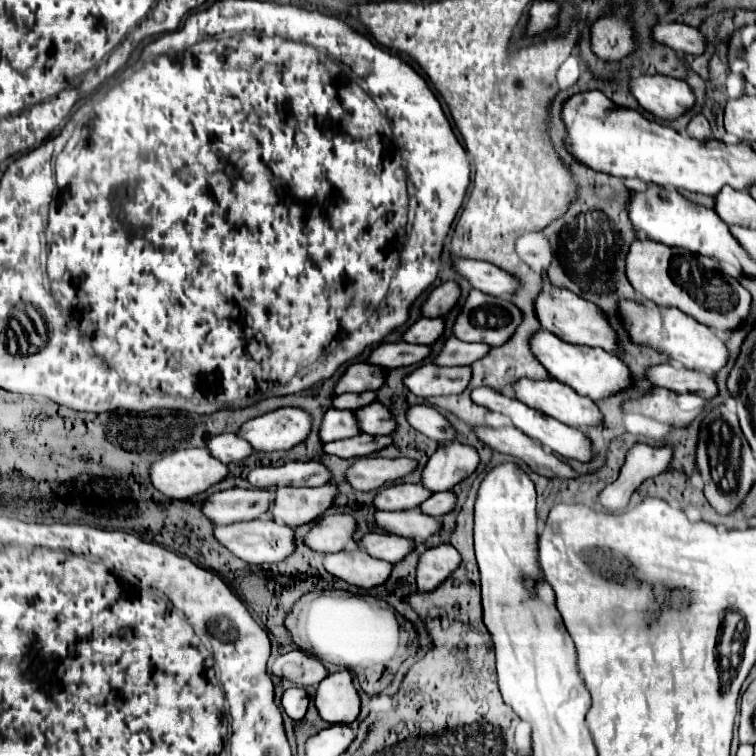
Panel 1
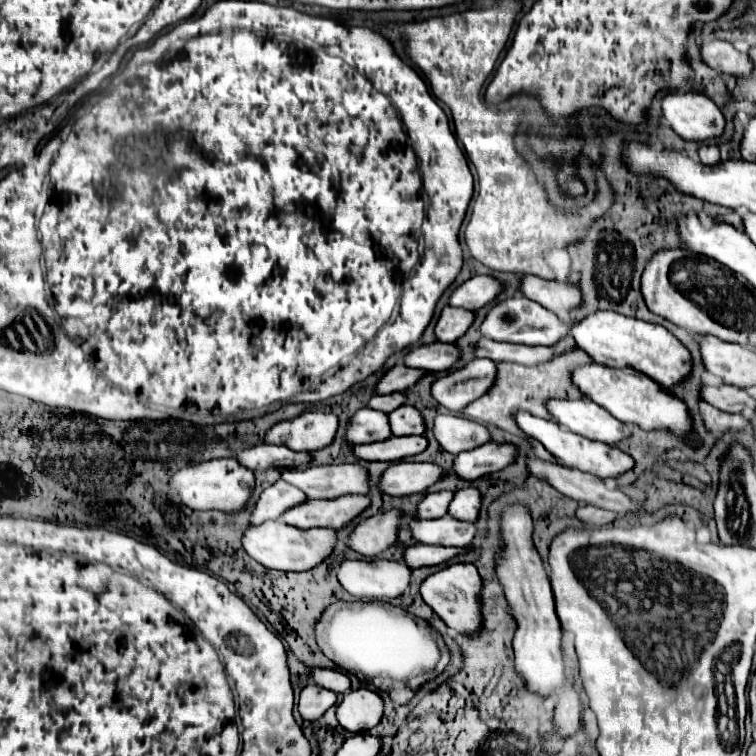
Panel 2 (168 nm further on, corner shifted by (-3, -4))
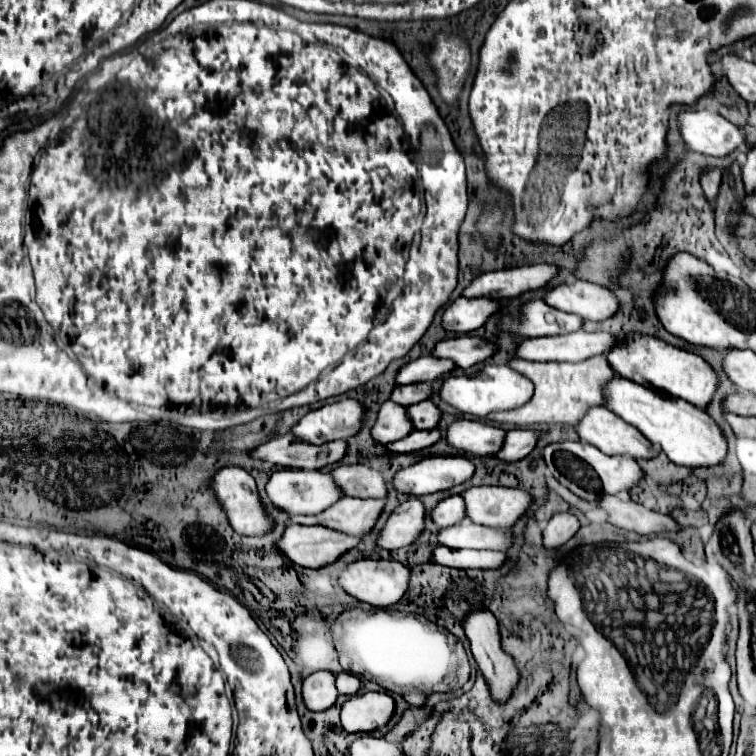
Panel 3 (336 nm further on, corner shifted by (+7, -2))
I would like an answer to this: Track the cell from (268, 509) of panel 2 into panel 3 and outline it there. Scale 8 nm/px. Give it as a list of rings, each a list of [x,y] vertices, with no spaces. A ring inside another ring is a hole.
[[[283,469],[273,473],[273,477],[267,483],[267,495],[275,503],[275,507],[291,515],[317,515],[343,497],[341,489],[333,485],[333,477],[329,477],[329,473],[299,471],[299,469]]]

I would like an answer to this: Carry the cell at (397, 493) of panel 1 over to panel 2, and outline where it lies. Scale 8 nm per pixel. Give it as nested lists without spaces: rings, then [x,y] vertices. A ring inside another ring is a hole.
[[[453,491],[425,493],[423,499],[417,503],[417,519],[439,519],[439,517],[443,517],[447,513],[451,497],[453,497]]]

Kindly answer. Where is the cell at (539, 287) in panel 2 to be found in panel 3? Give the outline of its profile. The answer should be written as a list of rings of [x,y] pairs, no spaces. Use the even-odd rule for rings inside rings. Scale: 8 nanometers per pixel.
[[[589,281],[557,285],[543,299],[555,309],[575,313],[587,321],[603,321],[619,309],[619,299],[613,291]]]

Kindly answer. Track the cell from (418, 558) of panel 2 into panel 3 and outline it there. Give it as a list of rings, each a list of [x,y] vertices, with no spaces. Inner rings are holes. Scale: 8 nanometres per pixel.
[[[437,547],[433,553],[435,563],[457,569],[501,569],[507,563],[507,559],[507,553],[499,551],[467,551]]]

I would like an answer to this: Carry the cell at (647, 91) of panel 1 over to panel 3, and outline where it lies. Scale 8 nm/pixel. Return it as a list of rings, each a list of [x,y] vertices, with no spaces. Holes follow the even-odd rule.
[[[685,111],[679,121],[681,135],[691,151],[721,159],[745,145],[743,133],[733,123],[709,111]]]

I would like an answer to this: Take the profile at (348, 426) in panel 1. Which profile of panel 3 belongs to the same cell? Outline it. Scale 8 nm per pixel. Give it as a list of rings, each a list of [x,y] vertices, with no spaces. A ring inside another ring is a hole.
[[[387,401],[381,405],[377,423],[373,427],[373,437],[379,443],[393,443],[401,437],[407,437],[413,431],[413,423],[409,421],[407,409],[403,405],[397,405],[395,401]]]

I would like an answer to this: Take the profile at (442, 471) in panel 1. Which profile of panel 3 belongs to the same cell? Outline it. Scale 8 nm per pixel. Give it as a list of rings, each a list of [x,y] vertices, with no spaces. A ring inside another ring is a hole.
[[[513,429],[507,433],[505,445],[497,457],[503,461],[519,461],[535,449],[537,441],[539,433],[533,433],[533,429]]]

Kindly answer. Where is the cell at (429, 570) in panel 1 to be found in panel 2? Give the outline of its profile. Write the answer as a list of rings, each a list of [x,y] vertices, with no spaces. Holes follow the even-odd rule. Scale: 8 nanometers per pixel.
[[[453,563],[429,575],[423,581],[421,595],[423,595],[423,601],[447,623],[447,627],[463,635],[475,635],[475,631],[479,631],[479,621],[481,621],[479,597],[477,597],[479,587],[481,587],[481,577],[473,563]]]

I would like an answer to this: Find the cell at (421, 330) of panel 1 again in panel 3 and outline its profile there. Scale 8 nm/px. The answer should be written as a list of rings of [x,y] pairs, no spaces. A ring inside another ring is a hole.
[[[459,297],[455,299],[443,315],[443,327],[447,331],[457,333],[471,333],[485,325],[489,317],[501,311],[503,303],[499,299],[489,297]]]

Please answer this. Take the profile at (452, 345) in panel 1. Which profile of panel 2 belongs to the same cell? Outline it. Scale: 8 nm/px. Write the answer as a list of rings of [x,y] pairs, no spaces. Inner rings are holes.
[[[487,337],[479,339],[475,345],[475,357],[487,357],[491,361],[513,361],[521,365],[535,365],[541,361],[551,359],[555,353],[575,349],[573,339],[561,339],[553,347],[527,347],[527,345],[515,345],[515,343],[497,343]]]

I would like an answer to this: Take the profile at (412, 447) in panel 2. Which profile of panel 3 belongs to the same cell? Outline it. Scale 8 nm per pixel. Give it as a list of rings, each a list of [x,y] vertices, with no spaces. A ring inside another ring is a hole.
[[[433,429],[433,431],[413,431],[405,439],[395,441],[395,443],[389,443],[387,447],[391,451],[397,451],[397,453],[413,453],[413,451],[431,447],[433,443],[437,443],[441,439],[445,439],[445,435],[443,435],[441,429]]]

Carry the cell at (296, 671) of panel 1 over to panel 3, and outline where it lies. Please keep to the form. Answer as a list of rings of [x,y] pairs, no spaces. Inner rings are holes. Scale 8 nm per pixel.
[[[343,671],[343,673],[337,673],[335,685],[341,691],[341,695],[355,695],[361,689],[361,679],[357,675]]]

